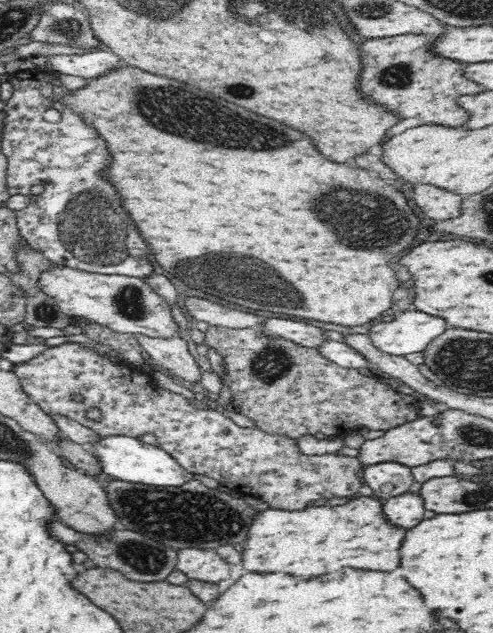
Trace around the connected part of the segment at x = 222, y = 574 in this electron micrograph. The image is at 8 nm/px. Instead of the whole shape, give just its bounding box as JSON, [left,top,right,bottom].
[178,549,230,583]

